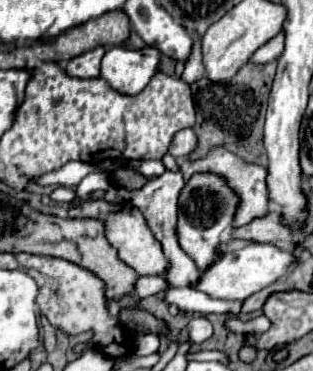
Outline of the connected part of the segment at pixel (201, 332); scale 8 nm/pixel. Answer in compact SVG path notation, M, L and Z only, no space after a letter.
M192 317L190 323L188 323L188 335L190 335L190 341L204 341L204 337L208 339L212 335L212 325L210 321L206 321L206 317Z

